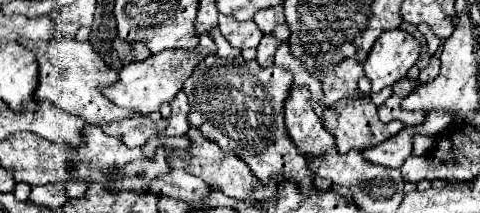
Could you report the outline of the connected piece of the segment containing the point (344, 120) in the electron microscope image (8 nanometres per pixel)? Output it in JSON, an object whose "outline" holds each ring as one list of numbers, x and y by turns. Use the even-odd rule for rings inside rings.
{"outline":[[355,98,355,102,343,102,343,106,331,106,323,114,323,122,325,122,325,128,335,136,337,150,341,154,349,152,351,148,365,150,375,144,381,144,381,142,389,140,391,136,395,136,403,128,401,122,389,122,389,124,379,122,377,106,371,102,371,98]]}

